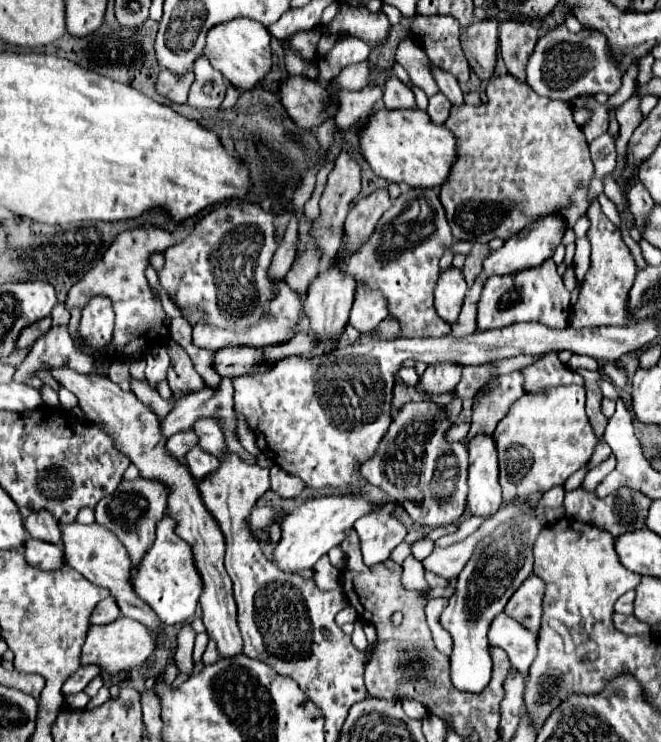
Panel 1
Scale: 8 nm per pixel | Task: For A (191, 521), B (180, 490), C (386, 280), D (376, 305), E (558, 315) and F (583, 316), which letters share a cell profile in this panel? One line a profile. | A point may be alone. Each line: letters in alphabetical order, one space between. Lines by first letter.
A B
C
D
E
F

